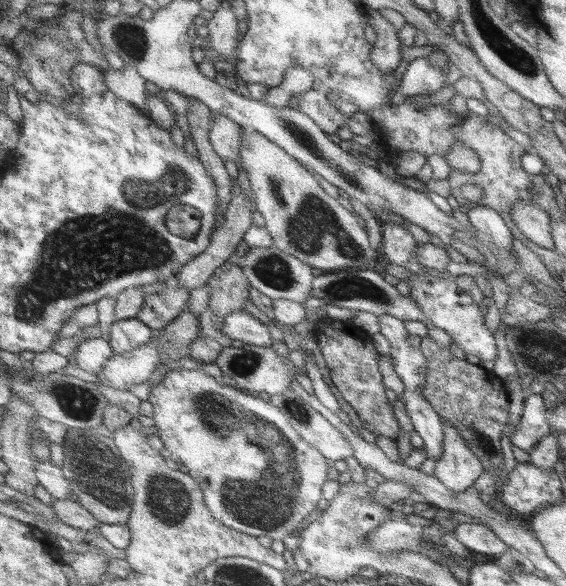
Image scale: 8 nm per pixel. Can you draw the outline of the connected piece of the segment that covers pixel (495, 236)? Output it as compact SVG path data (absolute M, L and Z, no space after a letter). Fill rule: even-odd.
M475 204L467 212L471 226L478 231L488 234L492 238L493 244L499 248L511 248L511 242L515 237L515 232L506 223L504 216L486 206Z

